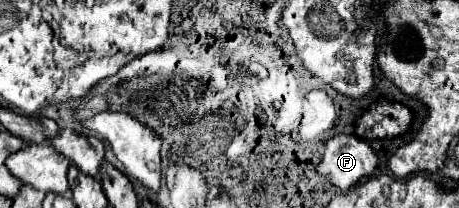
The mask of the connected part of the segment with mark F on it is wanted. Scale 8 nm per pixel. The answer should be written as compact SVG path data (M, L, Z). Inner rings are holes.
M336 135L326 143L324 159L316 169L336 187L348 191L362 177L372 177L378 165L378 153L364 139L354 135Z

